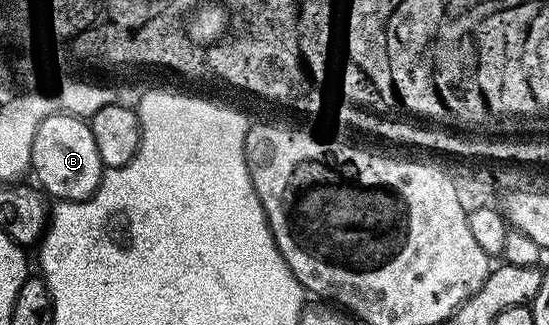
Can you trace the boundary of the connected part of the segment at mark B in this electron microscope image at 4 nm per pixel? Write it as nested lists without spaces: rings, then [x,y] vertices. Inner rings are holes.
[[[56,113],[43,123],[39,123],[39,131],[35,131],[35,139],[31,143],[31,173],[34,173],[36,184],[50,198],[57,201],[85,201],[101,185],[103,166],[99,159],[99,151],[95,148],[95,137],[91,135],[88,120],[72,117],[66,113]]]

